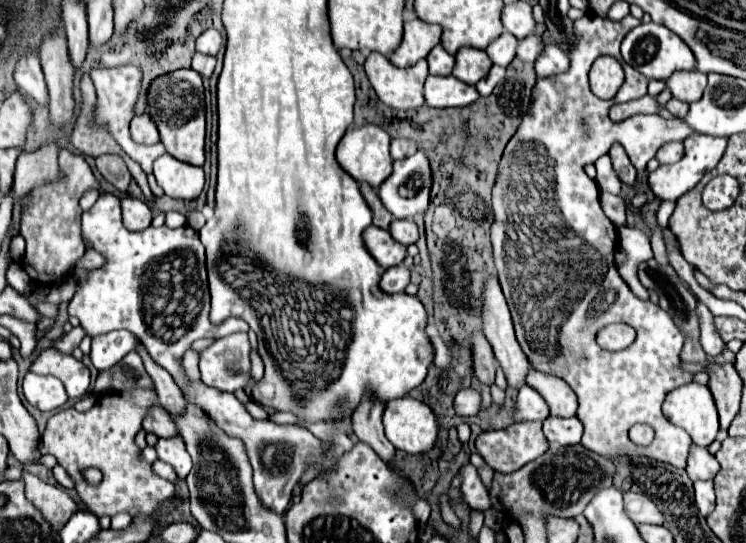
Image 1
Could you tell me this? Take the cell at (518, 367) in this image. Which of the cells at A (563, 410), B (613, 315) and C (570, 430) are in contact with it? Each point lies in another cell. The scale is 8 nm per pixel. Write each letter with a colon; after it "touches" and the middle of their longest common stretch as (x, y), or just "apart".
A: touches (526, 376)
B: touches (512, 321)
C: apart

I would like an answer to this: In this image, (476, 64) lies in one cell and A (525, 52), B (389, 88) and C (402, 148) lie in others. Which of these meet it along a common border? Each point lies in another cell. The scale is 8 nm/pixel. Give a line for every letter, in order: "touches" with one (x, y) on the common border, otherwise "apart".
A: apart
B: apart
C: apart

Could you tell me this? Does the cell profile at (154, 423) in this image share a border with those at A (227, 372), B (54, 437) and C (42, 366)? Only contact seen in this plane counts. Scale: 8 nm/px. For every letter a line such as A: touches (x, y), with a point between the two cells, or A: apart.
A: apart
B: touches (147, 413)
C: apart

